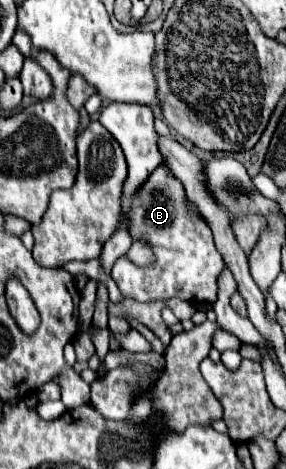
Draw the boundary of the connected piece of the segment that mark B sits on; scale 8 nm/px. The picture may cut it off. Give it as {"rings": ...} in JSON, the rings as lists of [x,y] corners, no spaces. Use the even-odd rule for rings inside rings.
{"rings":[[[159,165],[149,175],[145,185],[141,185],[141,189],[133,195],[127,231],[131,233],[133,241],[149,241],[155,261],[153,265],[143,267],[131,263],[127,257],[119,257],[115,261],[113,281],[125,297],[137,301],[181,297],[191,305],[217,301],[217,283],[223,269],[221,255],[215,249],[213,235],[205,219],[185,209],[185,189],[171,169],[167,169],[167,165]]]}

